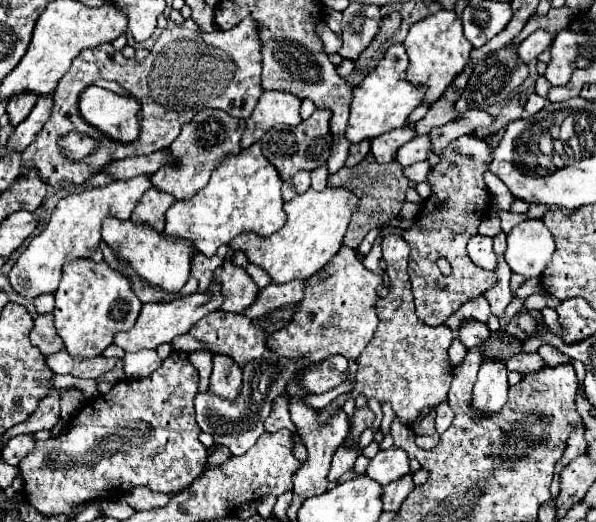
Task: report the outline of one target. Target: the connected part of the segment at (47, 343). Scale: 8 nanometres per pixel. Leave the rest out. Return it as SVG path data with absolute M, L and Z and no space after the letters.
M52 313L38 315L38 319L34 321L34 329L30 333L30 341L34 347L38 347L42 351L42 355L52 355L54 351L60 351L64 347L62 337L58 335L58 331L54 327Z

